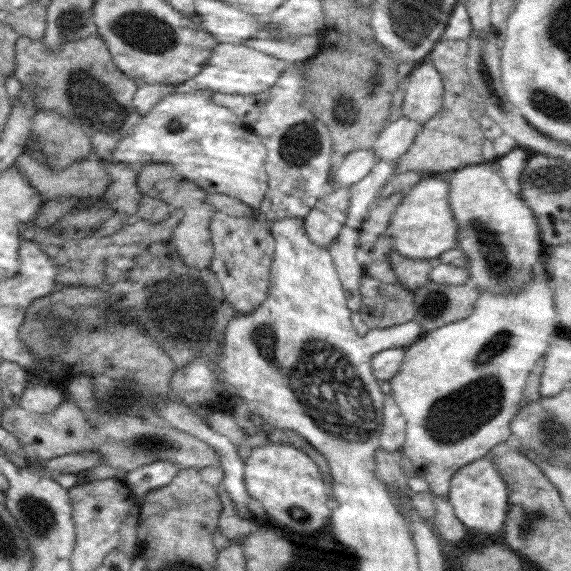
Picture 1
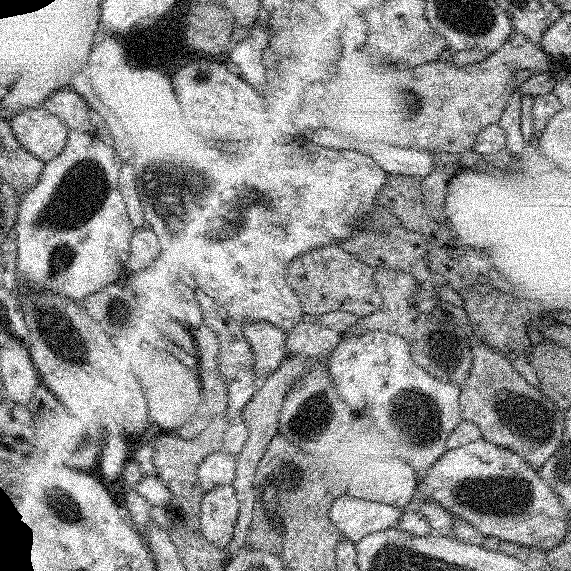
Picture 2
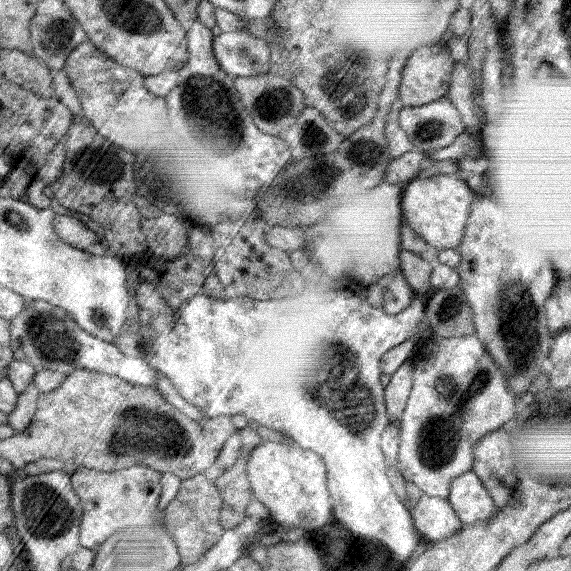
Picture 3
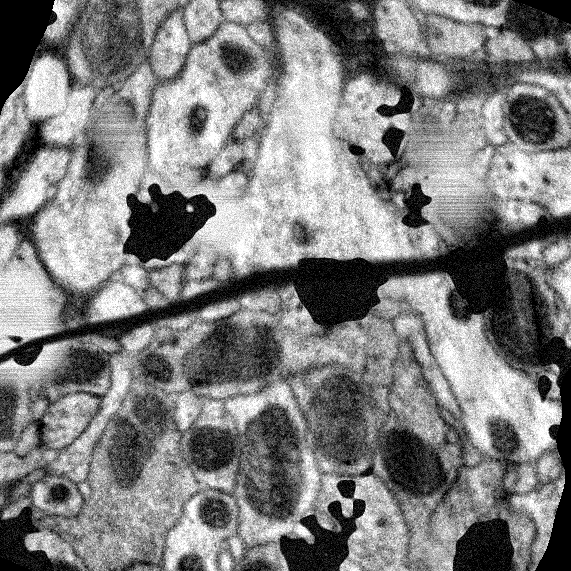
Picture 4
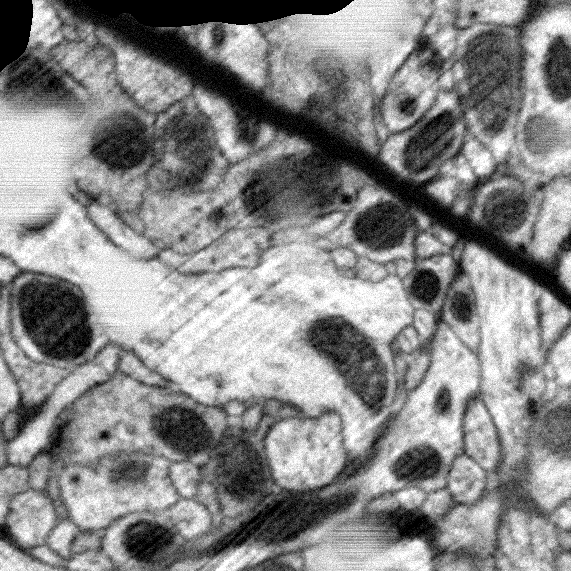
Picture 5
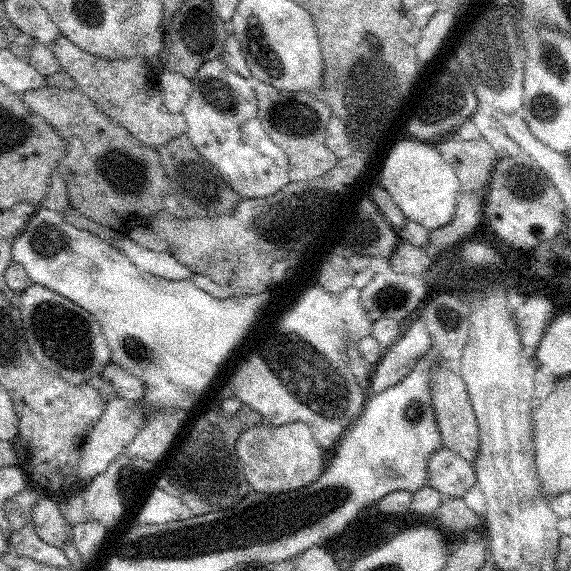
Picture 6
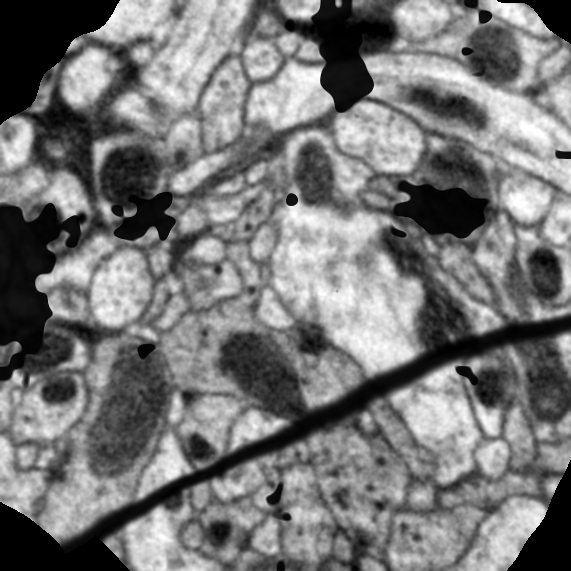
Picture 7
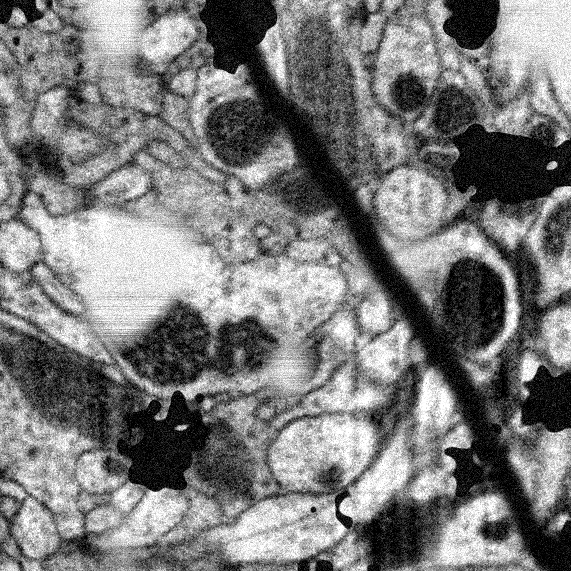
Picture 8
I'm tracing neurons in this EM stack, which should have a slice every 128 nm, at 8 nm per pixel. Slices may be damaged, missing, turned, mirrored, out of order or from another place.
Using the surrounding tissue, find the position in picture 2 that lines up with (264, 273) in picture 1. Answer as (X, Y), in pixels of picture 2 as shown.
(308, 277)

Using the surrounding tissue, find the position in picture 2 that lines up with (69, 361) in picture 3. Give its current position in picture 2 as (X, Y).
(481, 153)

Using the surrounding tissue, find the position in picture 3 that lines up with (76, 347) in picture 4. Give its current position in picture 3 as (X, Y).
(452, 142)

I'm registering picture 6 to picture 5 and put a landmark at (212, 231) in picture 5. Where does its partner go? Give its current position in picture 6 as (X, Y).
(244, 262)

